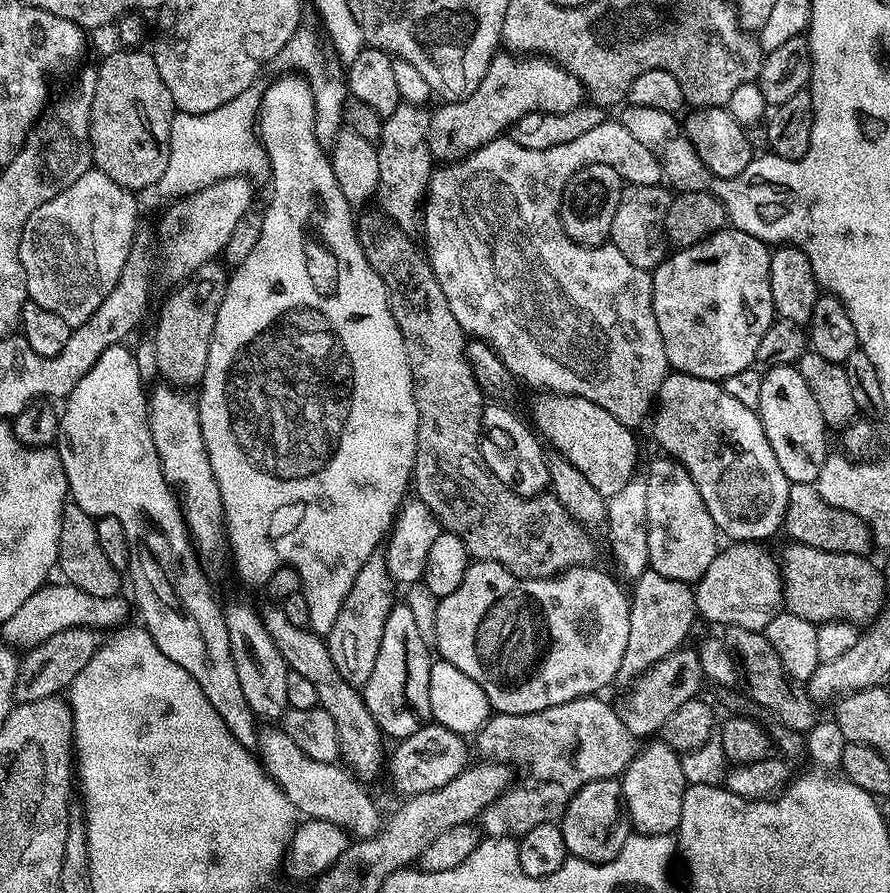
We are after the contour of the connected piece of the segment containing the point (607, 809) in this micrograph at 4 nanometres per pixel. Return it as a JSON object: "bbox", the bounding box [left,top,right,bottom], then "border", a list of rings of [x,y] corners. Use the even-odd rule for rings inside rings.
{"bbox":[558,780,630,864],"border":[[[599,780],[582,786],[582,790],[570,798],[558,823],[562,838],[566,838],[569,856],[595,864],[605,864],[618,858],[630,835],[630,821],[620,780]]]}

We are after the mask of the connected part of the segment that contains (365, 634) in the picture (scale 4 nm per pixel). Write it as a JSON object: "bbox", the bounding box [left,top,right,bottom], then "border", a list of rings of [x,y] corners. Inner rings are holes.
{"bbox":[327,555,394,689],"border":[[[383,555],[371,556],[362,570],[358,570],[358,578],[347,585],[334,630],[327,634],[330,658],[338,674],[355,688],[363,689],[364,684],[370,682],[370,674],[374,674],[374,662],[378,662],[378,646],[382,646],[382,630],[386,630],[386,618],[390,618],[390,610],[394,606],[392,591],[394,585],[390,572],[386,570]]]}

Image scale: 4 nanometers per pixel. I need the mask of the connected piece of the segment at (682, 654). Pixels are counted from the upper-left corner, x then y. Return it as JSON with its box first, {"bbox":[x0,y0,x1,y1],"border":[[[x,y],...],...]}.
{"bbox":[620,647,706,738],"border":[[[681,647],[679,650],[659,660],[653,668],[649,668],[632,692],[620,704],[620,724],[627,735],[632,738],[652,738],[663,729],[664,724],[678,710],[678,706],[686,706],[686,702],[697,699],[701,695],[700,687],[706,684],[702,670],[699,651],[695,647]]]}

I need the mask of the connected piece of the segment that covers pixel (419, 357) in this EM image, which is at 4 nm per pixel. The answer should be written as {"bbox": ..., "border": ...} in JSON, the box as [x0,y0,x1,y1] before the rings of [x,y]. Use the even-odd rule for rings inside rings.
{"bbox":[356,210,596,580],"border":[[[373,210],[368,212],[364,217],[356,220],[356,237],[360,239],[362,250],[366,254],[366,262],[370,262],[370,266],[378,274],[378,278],[382,278],[382,282],[386,286],[386,294],[388,295],[388,305],[390,306],[390,314],[394,314],[394,322],[398,326],[398,330],[402,334],[402,342],[406,346],[406,358],[410,366],[410,374],[412,375],[412,389],[414,390],[414,402],[418,406],[418,438],[416,439],[416,465],[412,471],[412,484],[414,485],[415,499],[420,500],[434,514],[434,518],[440,524],[443,531],[454,534],[458,538],[462,538],[462,542],[466,546],[469,557],[472,560],[489,560],[490,562],[498,562],[502,566],[506,566],[506,570],[513,572],[515,576],[521,576],[527,580],[544,580],[547,576],[556,576],[560,572],[566,571],[567,568],[578,568],[588,566],[593,563],[592,560],[596,556],[596,544],[592,541],[592,536],[585,525],[576,521],[572,515],[565,510],[562,502],[558,502],[555,494],[541,494],[535,497],[536,504],[536,520],[528,520],[532,508],[529,497],[519,496],[509,485],[503,484],[497,478],[494,472],[488,468],[487,459],[480,453],[480,420],[484,416],[486,407],[486,397],[481,392],[478,382],[474,378],[474,370],[472,364],[468,360],[468,355],[464,349],[466,343],[466,334],[462,330],[462,326],[458,326],[458,318],[454,318],[454,314],[450,310],[450,302],[446,302],[446,294],[442,294],[442,286],[438,286],[438,278],[434,274],[432,264],[429,262],[427,255],[422,251],[421,245],[411,240],[409,233],[398,225],[392,223],[383,212]]]}

